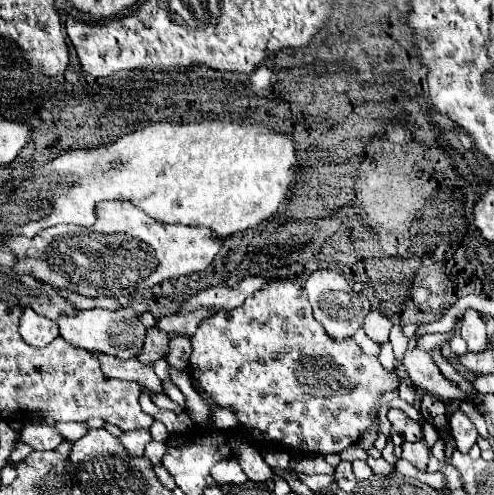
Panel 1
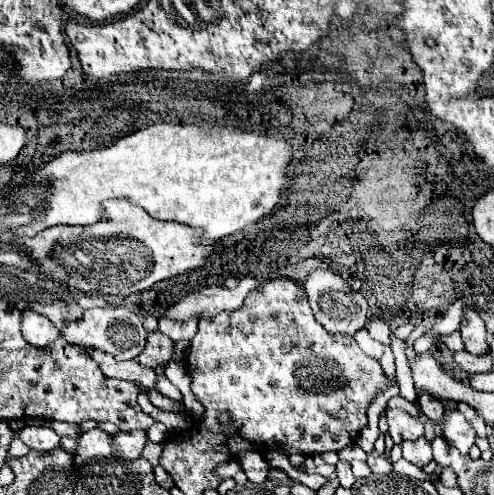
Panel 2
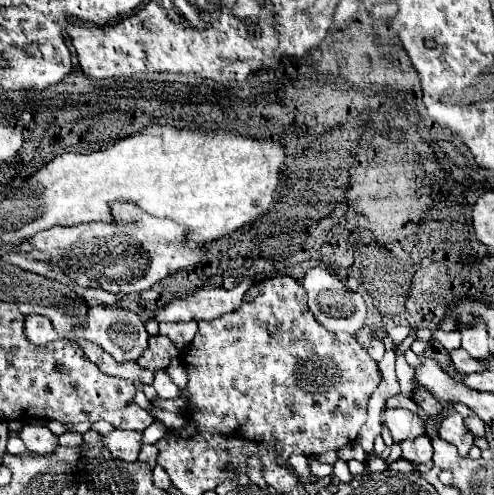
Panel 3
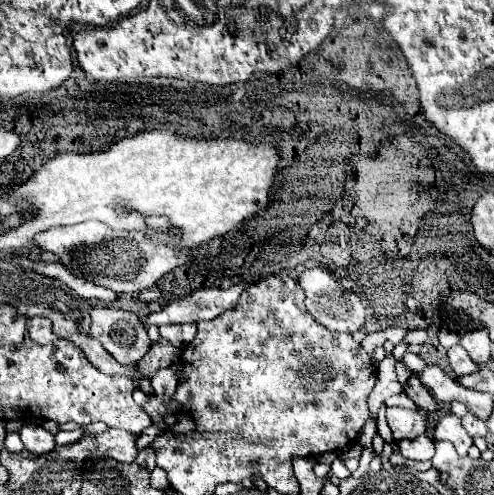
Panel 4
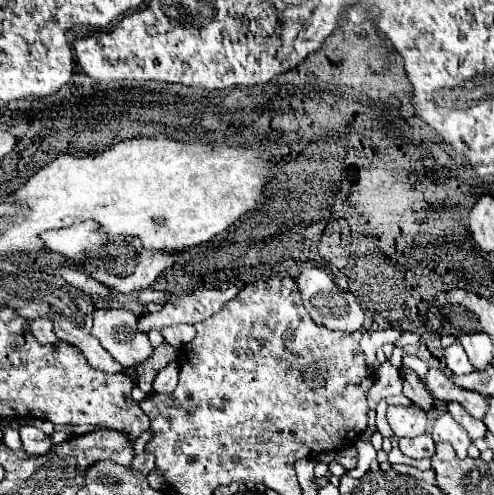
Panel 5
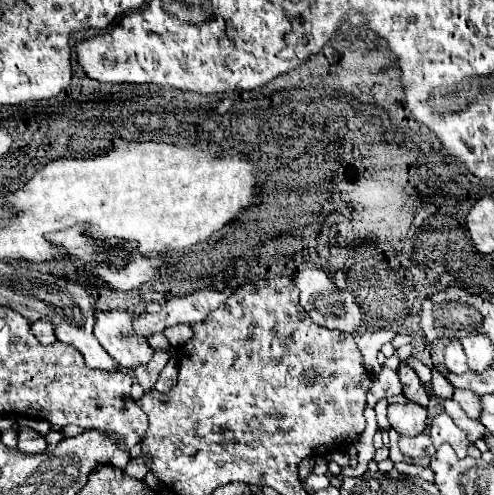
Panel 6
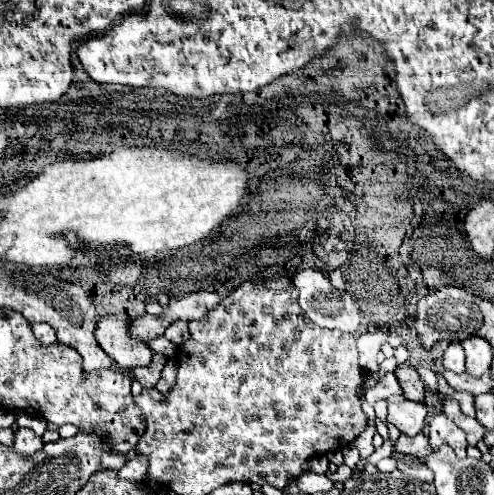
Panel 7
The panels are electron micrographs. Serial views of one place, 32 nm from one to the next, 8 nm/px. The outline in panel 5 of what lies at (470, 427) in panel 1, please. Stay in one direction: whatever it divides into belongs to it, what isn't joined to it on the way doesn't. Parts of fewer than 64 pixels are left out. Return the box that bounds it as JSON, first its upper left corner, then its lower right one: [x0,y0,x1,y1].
[432,412,472,458]

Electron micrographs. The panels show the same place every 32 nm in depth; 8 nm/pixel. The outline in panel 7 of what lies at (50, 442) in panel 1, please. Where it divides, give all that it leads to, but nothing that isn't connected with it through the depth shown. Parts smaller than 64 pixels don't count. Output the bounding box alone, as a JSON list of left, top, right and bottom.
[14,428,44,454]

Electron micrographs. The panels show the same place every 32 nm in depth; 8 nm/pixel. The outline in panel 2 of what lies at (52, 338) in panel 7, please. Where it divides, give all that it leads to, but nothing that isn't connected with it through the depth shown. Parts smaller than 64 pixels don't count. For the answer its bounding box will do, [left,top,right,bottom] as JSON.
[22,310,60,348]

